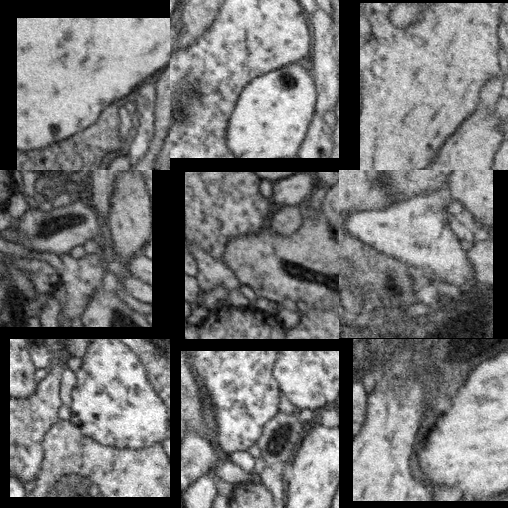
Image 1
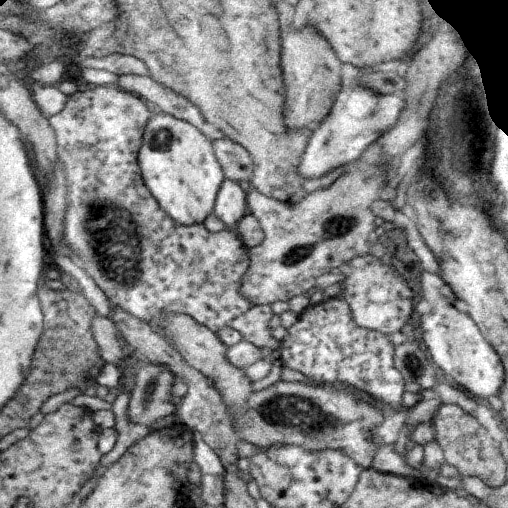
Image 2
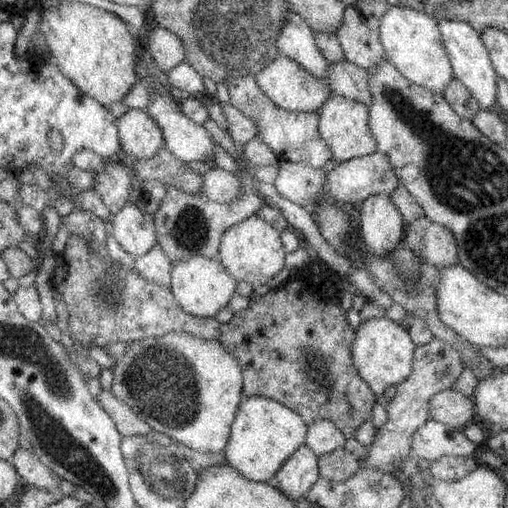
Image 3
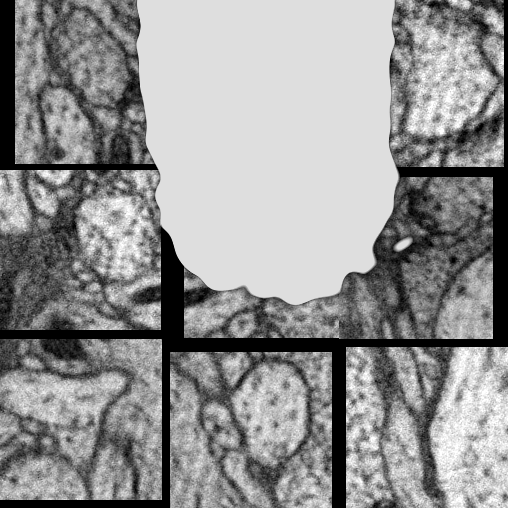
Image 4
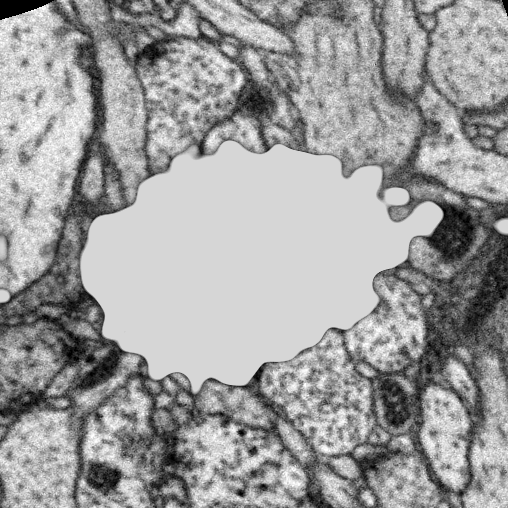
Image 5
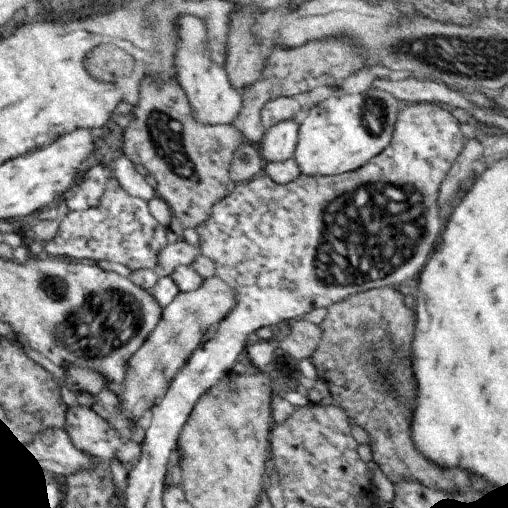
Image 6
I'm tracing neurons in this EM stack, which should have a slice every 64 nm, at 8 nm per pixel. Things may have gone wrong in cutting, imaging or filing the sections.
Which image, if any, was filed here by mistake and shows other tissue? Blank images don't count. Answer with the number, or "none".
3

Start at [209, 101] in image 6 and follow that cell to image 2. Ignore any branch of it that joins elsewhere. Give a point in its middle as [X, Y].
[357, 117]

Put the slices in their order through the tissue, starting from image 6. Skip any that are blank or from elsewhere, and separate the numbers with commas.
6, 2, 1, 4, 5

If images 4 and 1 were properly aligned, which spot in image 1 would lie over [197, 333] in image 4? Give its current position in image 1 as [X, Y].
[322, 241]

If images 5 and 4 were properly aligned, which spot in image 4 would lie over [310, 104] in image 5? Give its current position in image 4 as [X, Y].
[205, 472]

